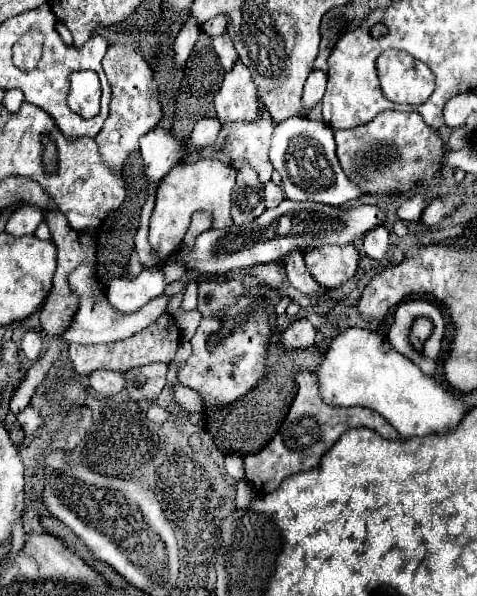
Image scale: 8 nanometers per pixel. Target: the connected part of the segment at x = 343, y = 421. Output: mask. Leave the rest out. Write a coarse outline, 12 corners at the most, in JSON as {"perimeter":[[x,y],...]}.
{"perimeter":[[314,373],[274,439],[244,457],[246,481],[270,493],[352,427],[396,429],[368,407],[332,407]]}

